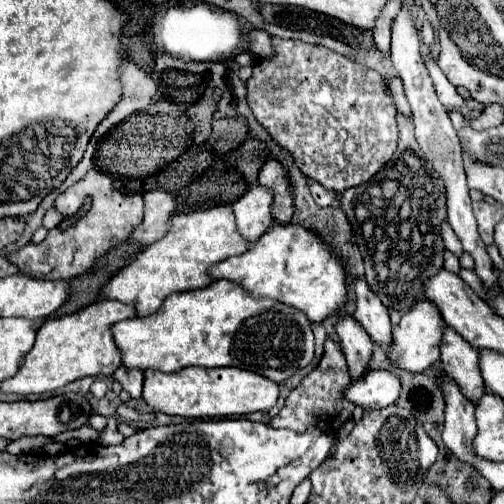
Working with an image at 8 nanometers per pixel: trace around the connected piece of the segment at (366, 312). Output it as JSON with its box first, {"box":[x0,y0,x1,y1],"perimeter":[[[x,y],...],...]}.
{"box":[353,278,391,344],"perimeter":[[[355,278],[353,282],[353,292],[355,292],[355,320],[369,332],[369,336],[383,344],[391,344],[391,322],[387,308],[381,304],[377,294],[371,292],[369,284],[365,278]]]}

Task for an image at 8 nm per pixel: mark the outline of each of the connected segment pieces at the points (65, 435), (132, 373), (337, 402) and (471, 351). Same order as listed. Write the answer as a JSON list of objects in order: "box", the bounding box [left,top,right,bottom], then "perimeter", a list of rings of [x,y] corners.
[{"box":[51,425,100,443],"perimeter":[[[85,425],[77,430],[69,430],[58,434],[57,436],[51,437],[54,442],[63,442],[66,443],[71,439],[78,439],[83,443],[88,443],[91,441],[97,440],[100,435],[100,431]]]},{"box":[113,368,143,398],"perimeter":[[[117,368],[115,374],[113,374],[113,380],[117,380],[123,390],[133,398],[141,398],[141,388],[143,388],[143,372],[137,372],[137,370],[127,370],[127,368]]]},{"box":[269,338,353,434],"perimeter":[[[329,338],[325,340],[325,352],[321,362],[301,380],[301,384],[291,390],[291,394],[285,400],[285,406],[281,412],[269,422],[271,428],[287,428],[297,434],[303,434],[307,428],[317,426],[327,434],[337,434],[341,424],[345,424],[353,416],[353,404],[341,400],[341,392],[349,386],[351,376],[345,364],[345,356],[339,348],[339,344],[331,342]]]},{"box":[441,326,485,402],"perimeter":[[[443,326],[441,366],[453,380],[457,380],[457,384],[461,384],[461,390],[469,400],[477,402],[485,394],[485,384],[479,372],[479,352],[451,326]]]}]

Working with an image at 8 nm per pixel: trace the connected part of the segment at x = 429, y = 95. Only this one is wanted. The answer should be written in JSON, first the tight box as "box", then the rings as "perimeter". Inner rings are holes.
{"box":[391,4,499,288],"perimeter":[[[407,4],[401,6],[397,18],[393,20],[393,36],[391,36],[391,60],[399,72],[399,78],[403,80],[405,86],[405,98],[411,106],[413,112],[413,120],[415,120],[415,138],[419,142],[419,148],[425,156],[427,162],[431,162],[433,170],[437,172],[437,176],[443,180],[445,186],[445,196],[447,196],[447,220],[453,226],[455,234],[459,236],[463,250],[469,252],[475,260],[475,272],[479,278],[483,278],[483,284],[491,286],[491,288],[499,288],[497,278],[493,276],[493,262],[489,258],[489,254],[485,252],[485,244],[481,242],[479,234],[477,234],[477,222],[471,210],[471,198],[469,198],[469,186],[467,186],[467,176],[463,170],[463,160],[461,160],[461,146],[459,146],[459,138],[457,132],[447,116],[447,110],[443,108],[443,104],[437,98],[433,80],[423,64],[423,56],[421,56],[421,38],[419,38],[419,30],[413,24],[413,16]]]}

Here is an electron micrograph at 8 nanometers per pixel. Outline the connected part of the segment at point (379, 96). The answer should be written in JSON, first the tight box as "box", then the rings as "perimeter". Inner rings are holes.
{"box":[247,38,397,194],"perimeter":[[[271,38],[275,56],[261,58],[253,66],[247,84],[247,102],[257,122],[269,136],[291,154],[295,166],[313,182],[319,182],[329,192],[341,194],[351,186],[371,180],[393,156],[397,148],[395,108],[383,92],[381,74],[353,62],[321,44],[303,40]]]}

